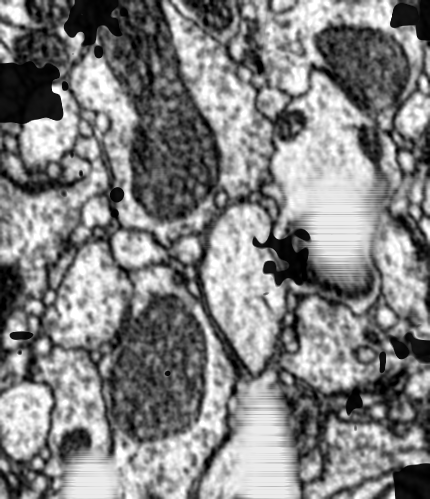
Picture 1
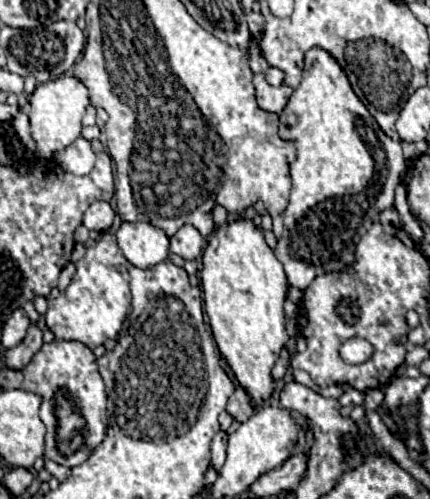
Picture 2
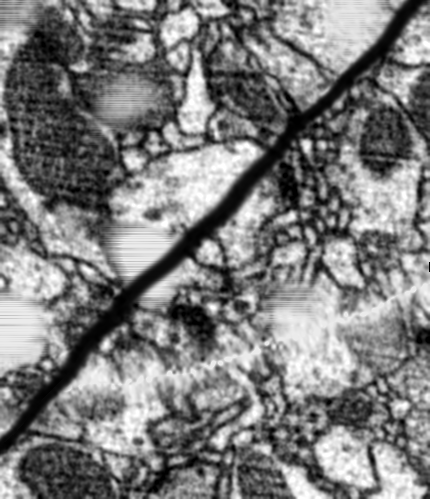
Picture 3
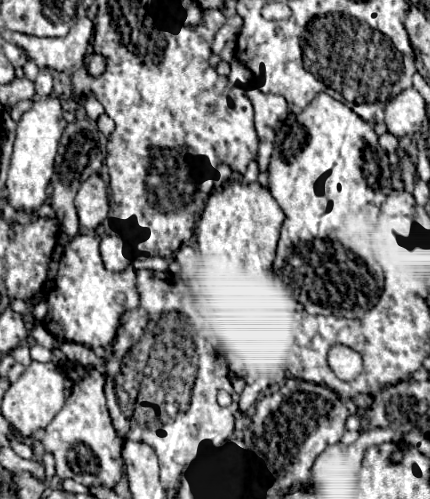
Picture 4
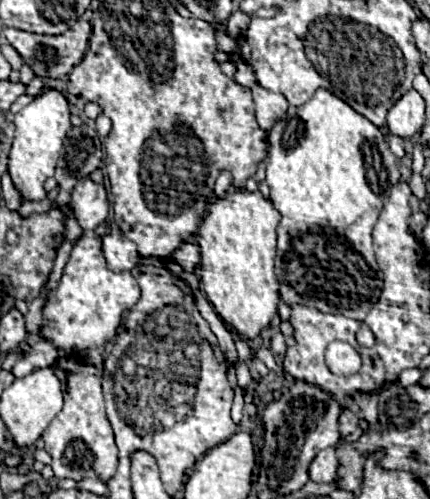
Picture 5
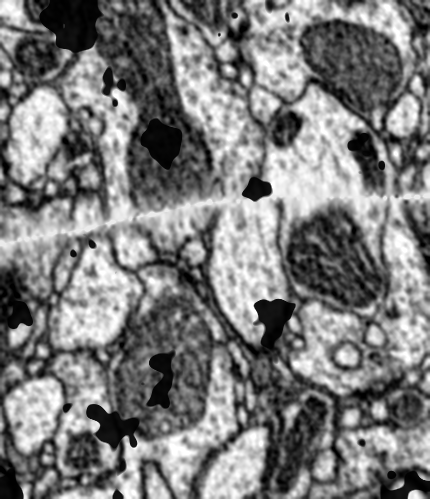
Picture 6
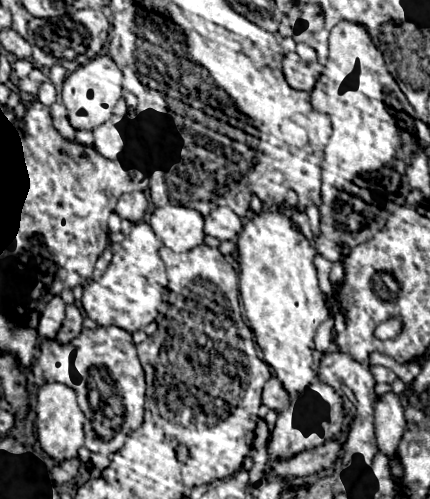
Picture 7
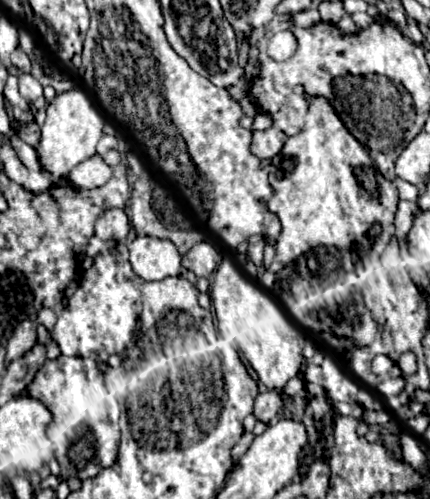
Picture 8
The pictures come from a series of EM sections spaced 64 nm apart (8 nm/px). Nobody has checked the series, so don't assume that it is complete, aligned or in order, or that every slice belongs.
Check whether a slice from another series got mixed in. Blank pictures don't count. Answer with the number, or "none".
3

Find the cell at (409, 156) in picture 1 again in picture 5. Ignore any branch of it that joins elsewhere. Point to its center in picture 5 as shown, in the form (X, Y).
(396, 144)

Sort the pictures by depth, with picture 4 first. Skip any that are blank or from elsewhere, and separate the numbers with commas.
4, 5, 6, 1, 8, 2, 7

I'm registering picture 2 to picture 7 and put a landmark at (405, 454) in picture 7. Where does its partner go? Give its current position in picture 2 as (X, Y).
(363, 477)

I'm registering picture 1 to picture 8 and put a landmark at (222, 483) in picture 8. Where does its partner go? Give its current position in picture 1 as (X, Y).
(207, 474)

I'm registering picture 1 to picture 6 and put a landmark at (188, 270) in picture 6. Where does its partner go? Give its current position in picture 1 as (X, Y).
(182, 271)

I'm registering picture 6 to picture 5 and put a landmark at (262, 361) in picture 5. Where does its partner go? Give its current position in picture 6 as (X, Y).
(268, 360)

